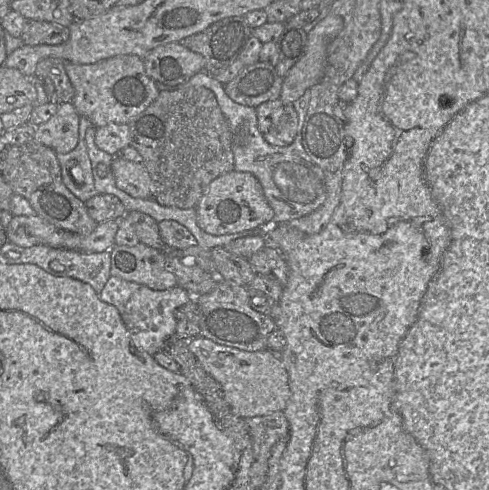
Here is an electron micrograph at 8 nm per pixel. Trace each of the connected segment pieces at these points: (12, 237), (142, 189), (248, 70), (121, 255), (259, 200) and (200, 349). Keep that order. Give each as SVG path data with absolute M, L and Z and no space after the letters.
M34 215L13 216L5 229L7 241L20 247L46 245L52 248L61 248L61 231L44 220Z
M116 155L111 171L116 186L134 198L147 199L151 195L151 178L142 162L132 162Z
M259 61L245 66L224 89L234 102L257 108L264 102L279 99L282 82L274 66Z
M141 242L135 246L115 245L110 249L110 274L130 282L143 284L152 290L166 290L177 285L175 275L167 269L166 254Z
M230 171L214 179L196 206L199 227L212 235L224 235L267 228L274 211L258 179L251 173Z
M201 336L190 339L188 348L204 370L218 382L227 404L236 415L252 418L276 411L284 412L290 398L290 385L288 373L278 353L269 349L244 351Z

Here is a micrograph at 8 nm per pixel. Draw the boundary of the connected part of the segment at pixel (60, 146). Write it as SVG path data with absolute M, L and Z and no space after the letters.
M72 102L59 103L56 113L35 127L34 141L53 149L56 154L73 150L79 140L80 115Z

